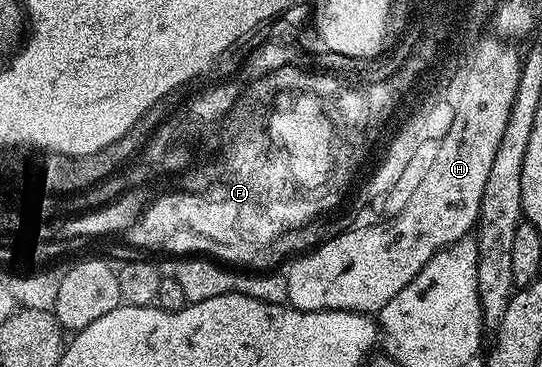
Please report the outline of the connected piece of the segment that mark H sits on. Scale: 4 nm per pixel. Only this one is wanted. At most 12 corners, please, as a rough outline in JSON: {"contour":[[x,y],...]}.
{"contour":[[481,43],[396,222],[286,268],[299,311],[379,313],[480,218],[520,68]]}

